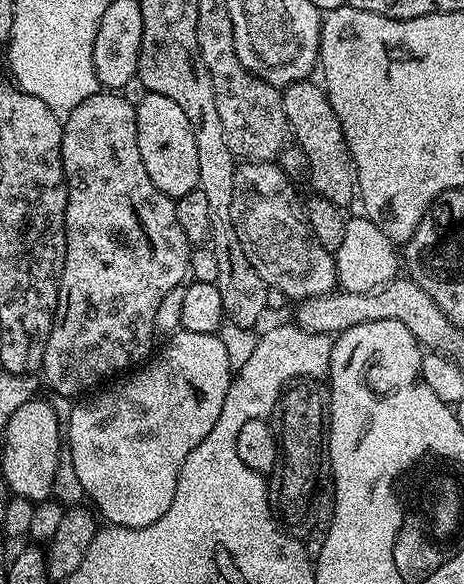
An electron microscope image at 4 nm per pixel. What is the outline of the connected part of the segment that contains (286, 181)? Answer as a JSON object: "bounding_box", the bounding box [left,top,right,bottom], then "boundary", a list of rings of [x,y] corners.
{"bounding_box":[232,162,338,301],"boundary":[[[239,162],[234,173],[232,225],[236,229],[236,237],[240,237],[240,245],[244,245],[244,253],[248,253],[248,261],[252,261],[252,269],[256,269],[260,277],[264,277],[266,286],[276,286],[285,293],[287,300],[301,301],[329,295],[335,290],[338,274],[333,254],[327,247],[320,245],[320,241],[312,233],[303,204],[298,204],[298,195],[294,192],[294,187],[295,184],[285,175],[277,162]]]}

